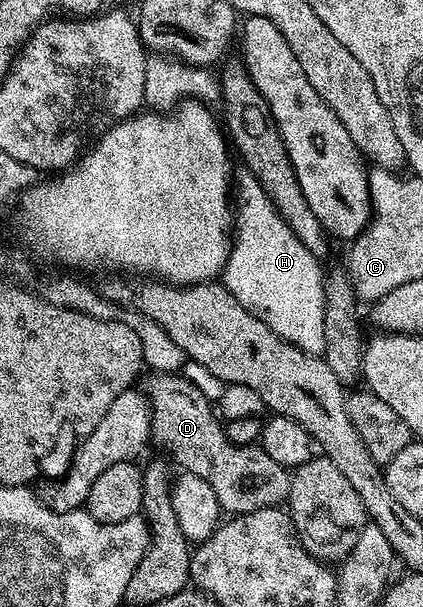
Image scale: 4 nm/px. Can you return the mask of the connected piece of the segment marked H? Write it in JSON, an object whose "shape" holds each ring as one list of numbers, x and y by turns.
{"shape":[[249,184,238,194,236,202,236,237,233,239,230,256,226,260,224,284,240,300,245,310,266,322,272,332,279,334,286,342,299,346,304,352,321,355,326,349,324,336,324,270,318,267,319,259,294,233,290,225,278,215,278,209,270,203,270,197,261,186]]}

